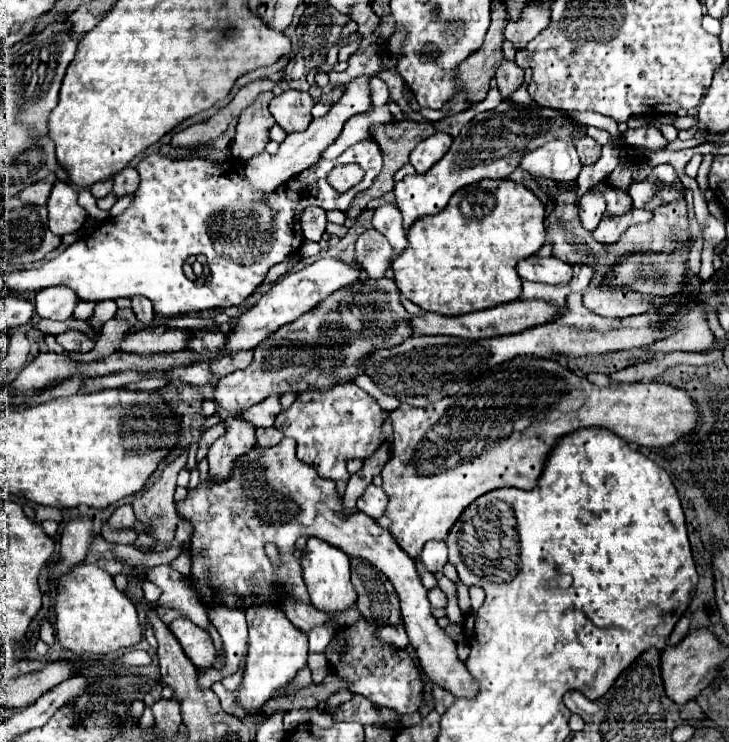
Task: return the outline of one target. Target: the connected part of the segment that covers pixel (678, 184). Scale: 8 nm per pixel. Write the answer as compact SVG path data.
M659 164L653 168L651 176L641 182L631 182L629 196L633 198L635 208L645 208L649 212L657 210L659 206L683 200L685 186L677 176L671 164Z

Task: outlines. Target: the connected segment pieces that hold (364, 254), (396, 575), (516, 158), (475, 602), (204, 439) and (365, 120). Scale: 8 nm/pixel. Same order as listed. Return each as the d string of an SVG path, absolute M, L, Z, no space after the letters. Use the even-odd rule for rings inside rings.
M367 228L355 242L355 254L369 278L379 280L389 276L393 248L375 228Z
M283 438L277 446L273 448L261 448L259 452L249 452L237 458L231 474L223 482L215 482L209 474L205 480L199 482L197 488L189 488L185 500L175 502L177 514L181 520L191 522L193 526L193 536L189 544L191 552L191 574L187 580L199 594L201 602L211 608L211 606L225 606L225 608L251 608L251 606L281 606L283 598L299 600L299 602L311 602L305 582L303 582L303 572L301 572L301 562L295 558L295 542L301 536L317 536L325 542L331 542L333 546L341 548L349 556L359 556L369 560L379 572L383 572L389 582L395 586L395 592L399 594L401 600L401 612L403 612L403 624L409 636L411 646L417 652L419 664L427 678L441 688L449 690L455 698L463 696L473 696L479 690L477 680L467 672L465 664L457 658L455 642L449 638L449 634L437 624L437 618L431 614L431 604L427 598L427 590L421 584L421 576L417 572L415 562L399 548L399 544L393 542L393 536L379 528L373 518L367 514L355 512L355 514L345 514L341 508L341 498L335 490L333 480L319 478L315 468L309 468L309 464L303 464L295 456L295 440ZM267 542L273 542L279 548L279 558L281 564L273 564L269 556L265 554L263 546Z
M523 106L523 108L497 108L477 114L469 124L465 124L459 136L453 140L449 152L425 174L407 176L395 184L397 206L403 214L405 232L427 214L441 212L449 198L463 186L485 180L485 178L507 178L521 162L521 156L541 148L551 140L571 140L579 152L579 158L585 166L593 166L601 156L601 144L591 138L575 138L577 124L567 112L547 108L547 106Z
M471 586L469 588L470 600L471 600L471 608L473 611L478 610L485 600L485 592L482 588Z
M221 422L221 424L217 424L217 426L211 426L209 430L205 430L203 432L203 436L201 436L201 440L199 440L199 450L197 450L197 460L203 460L205 456L207 456L207 450L209 450L209 446L221 436L225 432L225 424Z
M388 102L381 106L381 108L373 108L365 114L357 114L357 116L351 116L341 134L339 134L339 140L335 140L323 154L321 158L335 159L341 152L345 152L349 146L361 142L361 140L367 140L369 138L369 126L375 124L375 122L391 122L391 112L389 111Z

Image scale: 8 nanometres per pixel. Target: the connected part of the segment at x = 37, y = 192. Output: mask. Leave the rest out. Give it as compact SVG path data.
M51 172L45 180L41 180L37 184L31 184L29 188L25 188L19 194L19 198L23 202L27 202L27 204L39 204L39 206L43 206L49 200L49 194L51 194L51 188L53 188L55 180L57 180L57 176L55 176L55 172Z

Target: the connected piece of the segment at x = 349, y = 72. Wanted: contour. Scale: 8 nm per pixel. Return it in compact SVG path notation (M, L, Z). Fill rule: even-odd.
M371 48L365 50L357 50L351 58L349 58L349 68L343 74L329 74L331 82L341 82L341 84L349 84L351 80L359 78L359 76L373 76L375 72L379 72L383 66L381 62L375 62L375 56L379 52L373 52Z

